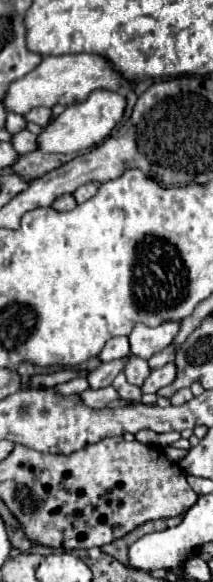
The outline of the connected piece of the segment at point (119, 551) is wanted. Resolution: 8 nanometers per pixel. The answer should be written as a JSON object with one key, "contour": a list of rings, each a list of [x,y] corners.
{"contour":[[[183,516],[167,518],[167,520],[153,520],[153,522],[145,522],[145,524],[141,524],[139,528],[135,528],[133,532],[129,532],[127,536],[123,536],[123,538],[119,538],[119,540],[115,540],[115,542],[107,544],[107,546],[103,546],[101,550],[103,550],[105,554],[109,554],[109,556],[117,558],[121,564],[125,564],[125,566],[127,566],[127,548],[129,548],[135,540],[139,540],[141,536],[145,536],[145,534],[149,534],[149,532],[165,530],[165,528],[169,528],[169,526],[175,526],[175,524],[179,524],[179,522],[181,522],[181,518],[183,518]]]}

